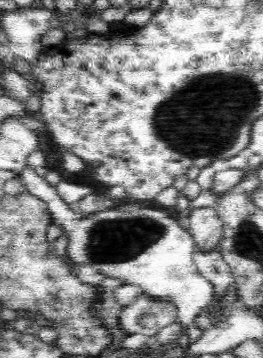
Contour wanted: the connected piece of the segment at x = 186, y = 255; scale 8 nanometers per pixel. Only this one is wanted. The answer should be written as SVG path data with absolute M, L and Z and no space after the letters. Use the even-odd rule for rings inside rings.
M26 166L20 179L30 194L46 201L51 224L59 226L61 234L68 236L66 258L72 265L92 264L94 270L106 278L116 278L121 284L135 284L141 294L173 304L182 330L188 330L196 316L209 305L214 294L213 284L194 265L193 236L184 222L174 219L171 211L158 206L132 204L128 208L116 206L86 214L72 210L58 191L47 183L43 172Z

